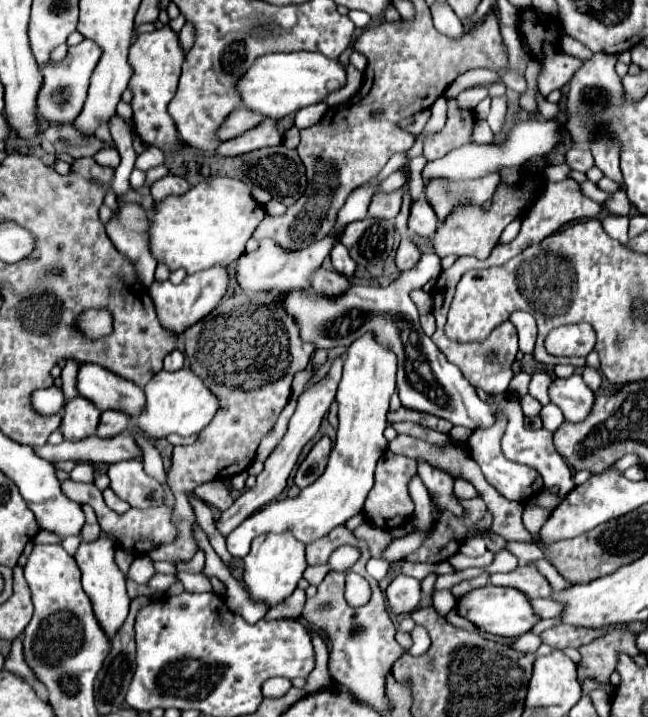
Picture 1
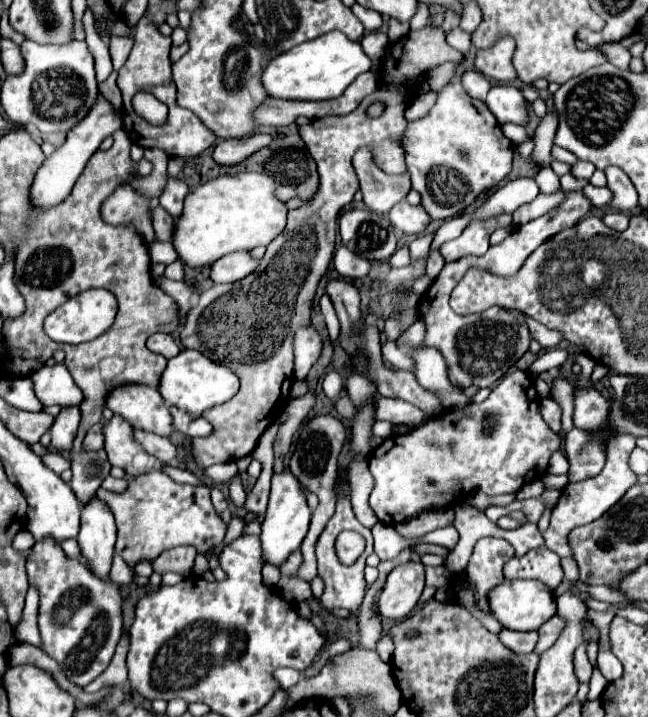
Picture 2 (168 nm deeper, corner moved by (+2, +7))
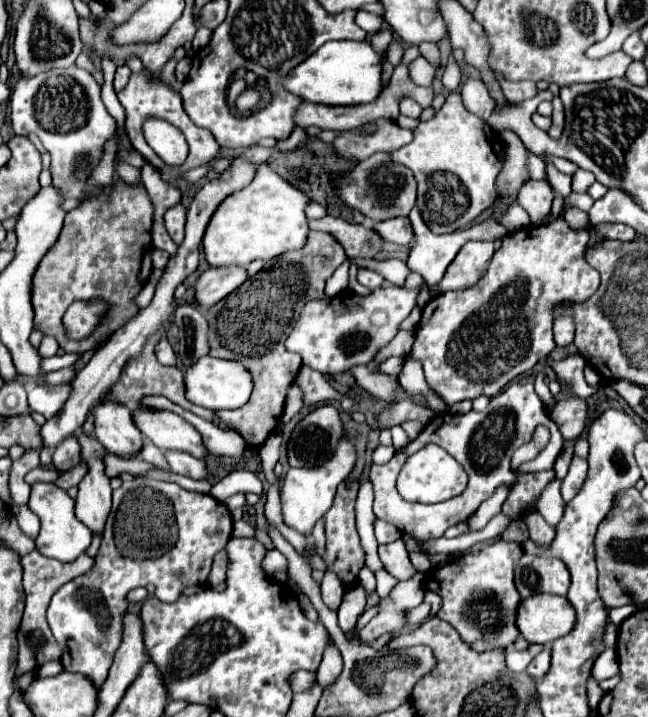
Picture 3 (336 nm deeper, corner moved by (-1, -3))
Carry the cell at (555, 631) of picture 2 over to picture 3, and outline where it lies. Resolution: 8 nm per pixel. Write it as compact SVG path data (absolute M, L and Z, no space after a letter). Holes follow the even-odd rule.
M545 646L545 650L537 654L527 666L527 674L535 678L535 682L539 682L549 672L549 664L551 664L551 646Z

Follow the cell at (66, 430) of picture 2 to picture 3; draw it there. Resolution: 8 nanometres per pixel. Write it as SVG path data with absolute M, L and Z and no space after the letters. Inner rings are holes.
M75 436L63 440L53 452L53 466L57 472L67 472L75 468L79 462L81 462L81 450Z

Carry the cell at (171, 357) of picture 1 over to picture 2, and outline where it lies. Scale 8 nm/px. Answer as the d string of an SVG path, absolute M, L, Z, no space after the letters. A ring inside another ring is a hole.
M152 334L148 338L148 348L156 354L162 354L164 358L174 358L180 352L170 334Z

